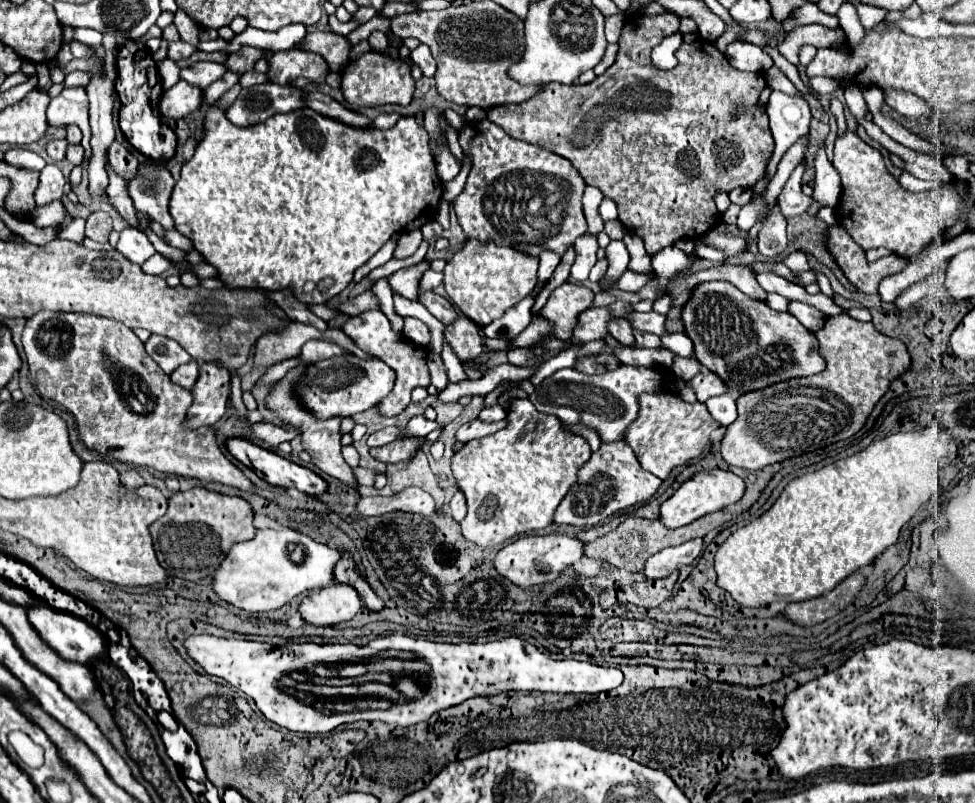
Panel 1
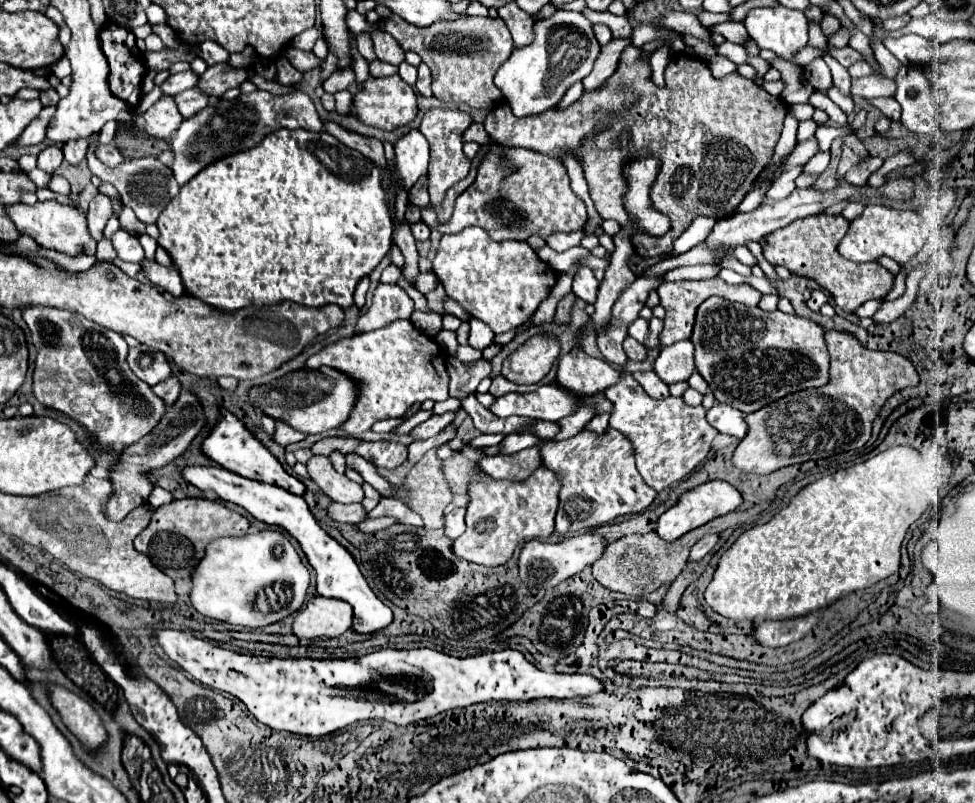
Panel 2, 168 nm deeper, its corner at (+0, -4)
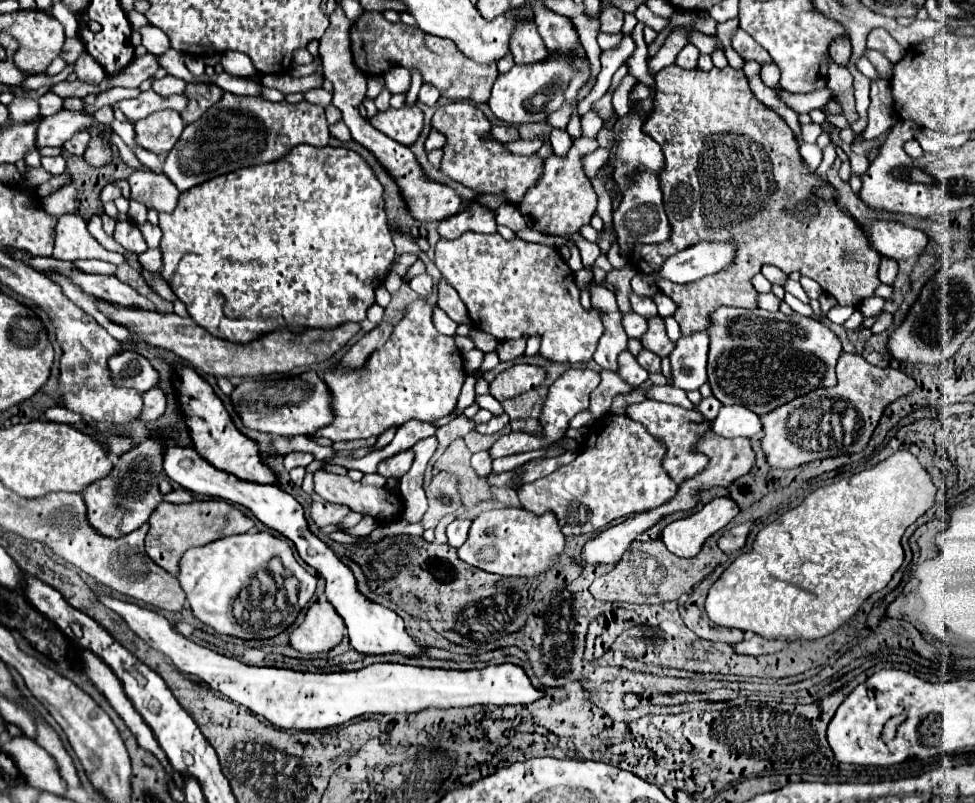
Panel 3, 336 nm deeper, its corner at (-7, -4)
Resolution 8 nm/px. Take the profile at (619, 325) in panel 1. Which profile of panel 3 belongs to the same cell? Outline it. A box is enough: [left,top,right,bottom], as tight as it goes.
[636,348,660,372]

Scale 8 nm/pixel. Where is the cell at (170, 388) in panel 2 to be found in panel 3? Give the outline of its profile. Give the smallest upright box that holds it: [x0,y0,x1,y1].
[140,388,168,422]

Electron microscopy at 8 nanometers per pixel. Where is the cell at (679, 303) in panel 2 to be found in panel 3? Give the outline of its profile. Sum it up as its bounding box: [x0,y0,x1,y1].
[630,64,882,336]

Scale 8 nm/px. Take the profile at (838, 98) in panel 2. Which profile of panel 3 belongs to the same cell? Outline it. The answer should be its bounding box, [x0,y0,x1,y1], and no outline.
[826,56,852,96]

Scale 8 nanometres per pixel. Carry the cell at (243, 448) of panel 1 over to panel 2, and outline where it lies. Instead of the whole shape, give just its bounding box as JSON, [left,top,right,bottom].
[201,408,305,496]

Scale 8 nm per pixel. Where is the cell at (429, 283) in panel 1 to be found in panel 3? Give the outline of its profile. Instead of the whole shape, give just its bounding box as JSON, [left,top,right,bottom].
[410,274,434,298]

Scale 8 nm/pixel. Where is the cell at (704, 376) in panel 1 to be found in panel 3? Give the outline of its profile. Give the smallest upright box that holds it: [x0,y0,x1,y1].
[698,396,722,420]

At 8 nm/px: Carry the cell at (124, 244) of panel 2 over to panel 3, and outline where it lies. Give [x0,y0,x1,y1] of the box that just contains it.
[114,216,148,254]

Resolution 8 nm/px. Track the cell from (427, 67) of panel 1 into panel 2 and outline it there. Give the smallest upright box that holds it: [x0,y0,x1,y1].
[415,64,431,96]

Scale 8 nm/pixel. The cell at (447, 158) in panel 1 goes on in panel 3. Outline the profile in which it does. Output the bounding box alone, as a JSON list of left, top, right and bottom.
[432,102,544,204]

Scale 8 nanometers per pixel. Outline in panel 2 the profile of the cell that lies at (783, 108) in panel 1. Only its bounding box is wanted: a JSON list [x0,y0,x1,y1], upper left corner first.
[791,104,815,120]

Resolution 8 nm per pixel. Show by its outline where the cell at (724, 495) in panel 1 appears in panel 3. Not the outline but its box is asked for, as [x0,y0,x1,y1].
[662,496,740,558]

